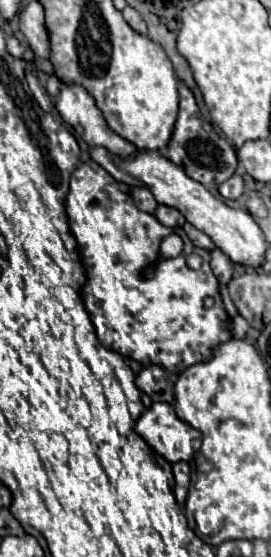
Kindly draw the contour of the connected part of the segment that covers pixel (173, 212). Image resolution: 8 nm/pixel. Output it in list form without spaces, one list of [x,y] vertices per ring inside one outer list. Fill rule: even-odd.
[[[160,205],[156,209],[156,219],[162,223],[162,225],[168,225],[168,227],[184,227],[186,219],[182,217],[182,213],[178,209],[172,209],[172,207],[166,207],[166,205]]]

